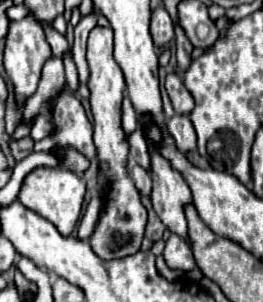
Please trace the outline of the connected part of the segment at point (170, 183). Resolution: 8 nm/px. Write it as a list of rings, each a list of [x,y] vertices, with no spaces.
[[[157,127],[149,129],[149,151],[151,151],[151,177],[153,177],[153,193],[151,203],[163,225],[187,241],[187,219],[185,207],[191,205],[191,189],[179,171],[175,171],[167,159],[163,159],[153,143],[161,139]]]

